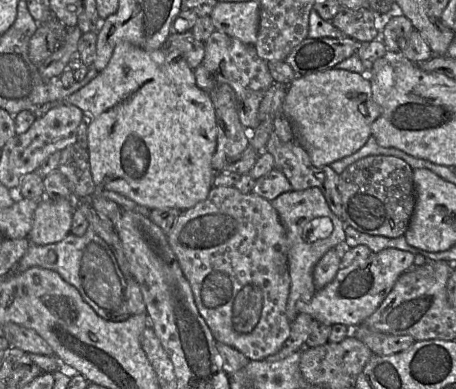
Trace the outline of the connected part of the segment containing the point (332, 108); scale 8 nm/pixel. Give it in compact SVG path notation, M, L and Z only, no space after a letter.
M331 68L294 79L287 87L283 113L312 164L324 167L354 154L366 144L381 109L372 98L369 80L359 73Z

